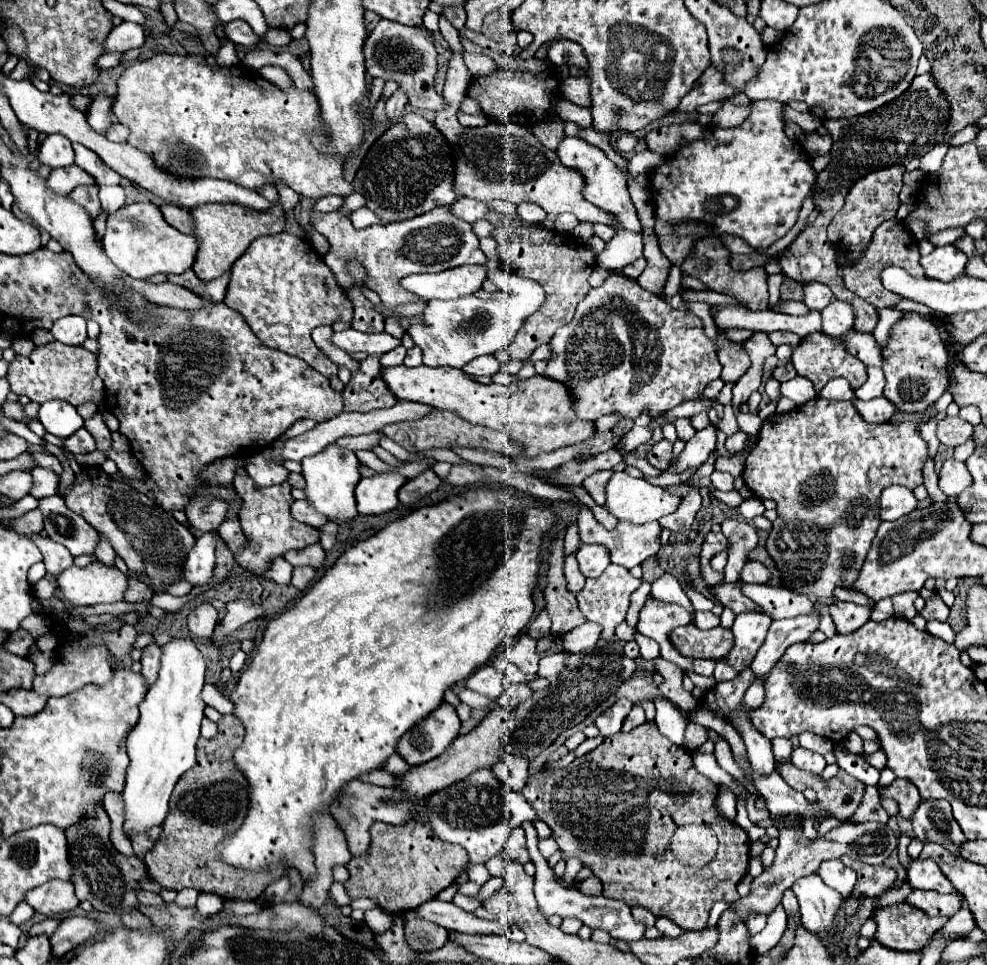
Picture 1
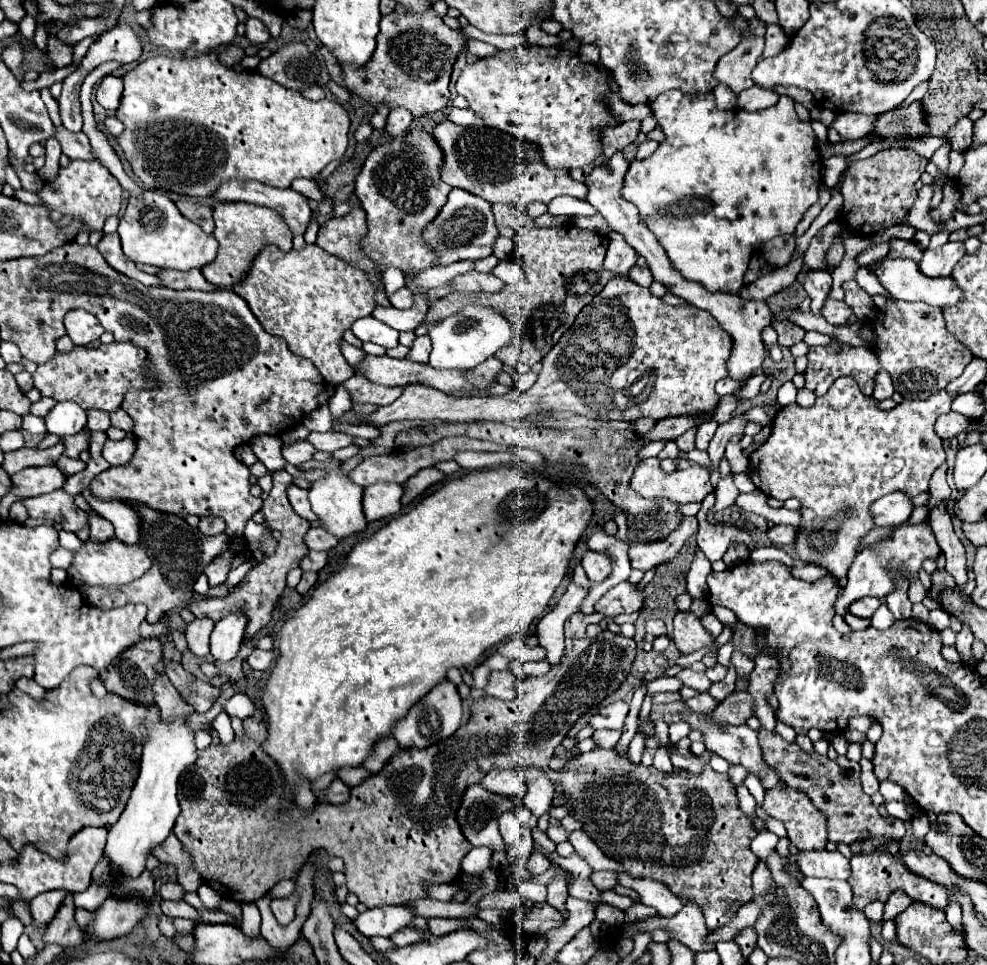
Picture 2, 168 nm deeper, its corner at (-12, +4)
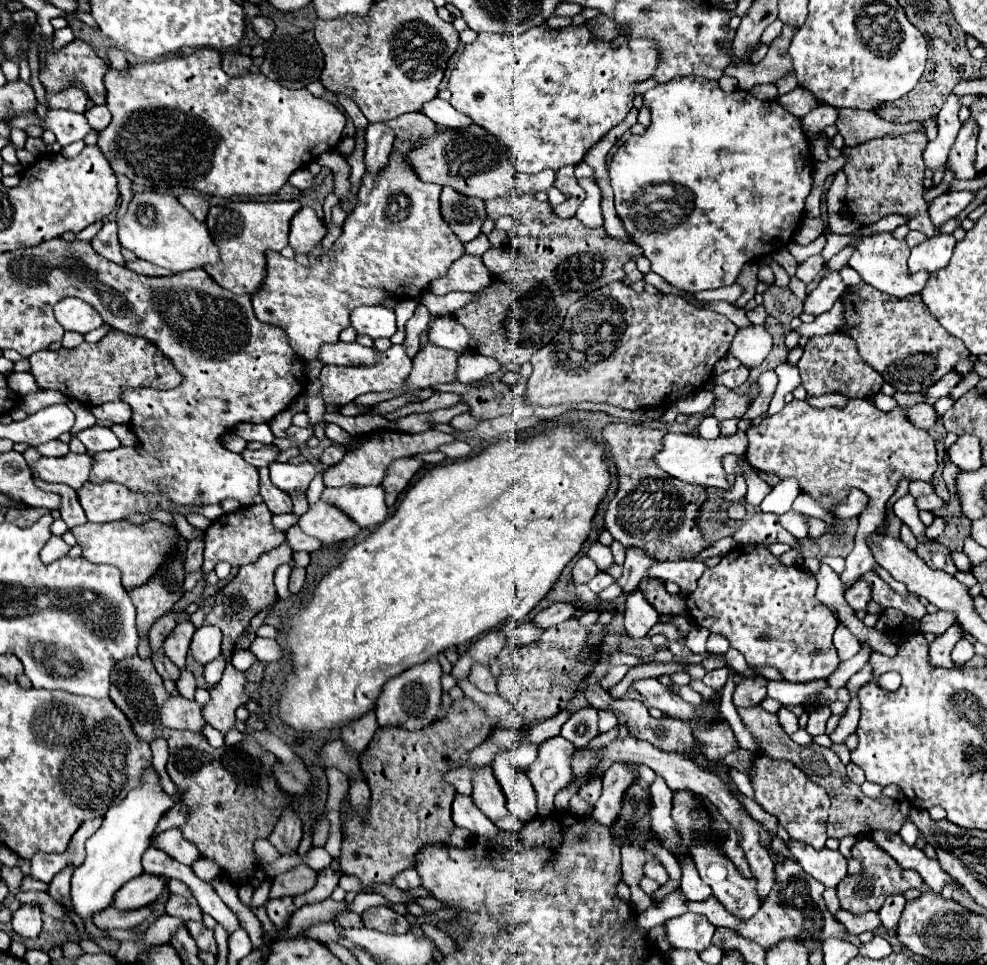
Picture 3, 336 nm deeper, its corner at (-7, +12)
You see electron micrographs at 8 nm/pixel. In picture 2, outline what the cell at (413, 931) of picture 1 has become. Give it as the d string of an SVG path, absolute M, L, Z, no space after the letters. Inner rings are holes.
M414 918L406 928L402 928L400 932L396 932L394 936L390 936L390 940L396 946L408 946L408 944L418 944L432 938L432 932L428 930L426 918Z

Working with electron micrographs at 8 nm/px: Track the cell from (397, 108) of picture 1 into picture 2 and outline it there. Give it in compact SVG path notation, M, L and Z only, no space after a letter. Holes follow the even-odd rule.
M394 108L386 122L386 132L390 138L404 138L412 124L412 114L406 108Z

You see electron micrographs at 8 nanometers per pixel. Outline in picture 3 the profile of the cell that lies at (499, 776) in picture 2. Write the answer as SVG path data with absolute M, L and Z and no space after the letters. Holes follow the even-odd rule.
M455 768L453 772L447 772L443 778L447 784L455 788L457 794L471 794L471 776L475 768Z

